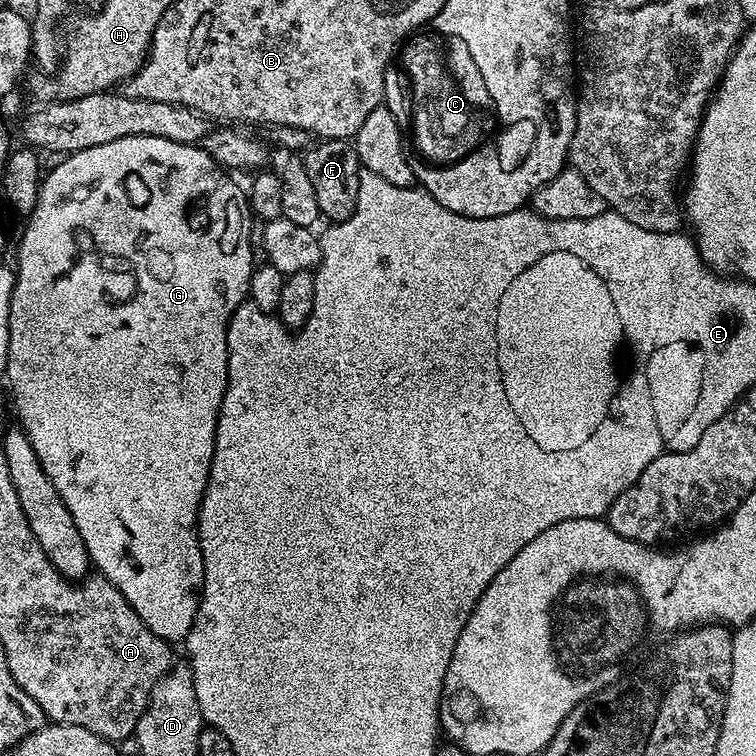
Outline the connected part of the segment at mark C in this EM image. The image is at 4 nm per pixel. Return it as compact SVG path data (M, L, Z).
M436 16L423 30L403 41L398 52L398 64L399 60L404 67L400 80L404 83L408 105L399 109L398 119L404 133L404 153L410 162L410 170L414 170L416 176L422 172L452 172L452 167L458 166L458 162L466 162L466 158L486 150L498 157L500 168L507 172L528 164L528 156L532 156L540 142L540 124L527 118L504 120L504 112L500 112L500 104L496 104L496 96L492 96L492 88L488 88L488 76L484 76L484 68L480 68L476 56L472 56L472 48L468 48L464 36L457 32L444 32Z

